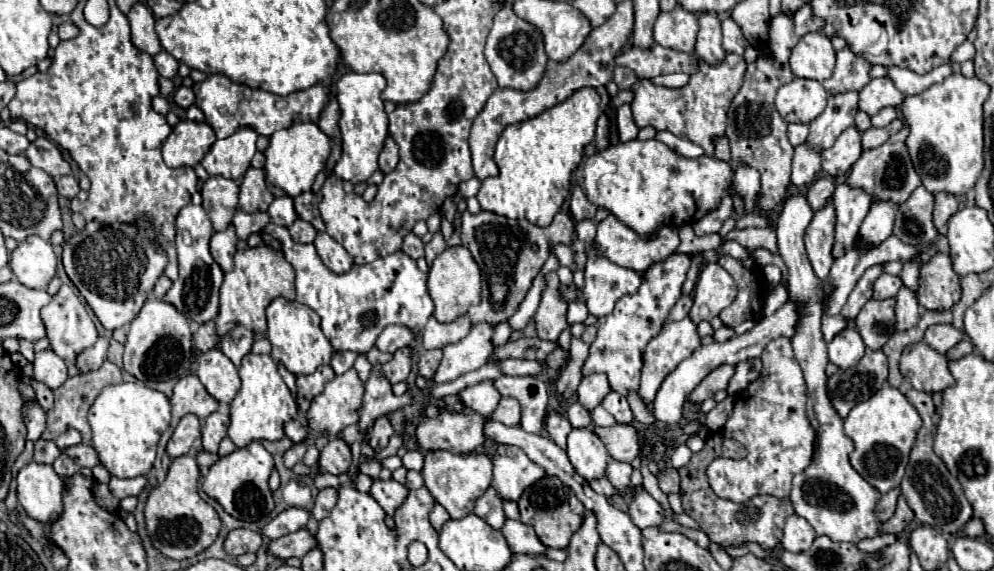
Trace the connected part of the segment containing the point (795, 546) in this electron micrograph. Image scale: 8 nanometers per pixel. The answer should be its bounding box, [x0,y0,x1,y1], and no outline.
[781,515,815,553]

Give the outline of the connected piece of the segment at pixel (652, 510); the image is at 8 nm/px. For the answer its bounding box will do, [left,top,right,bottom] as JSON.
[629,491,665,529]

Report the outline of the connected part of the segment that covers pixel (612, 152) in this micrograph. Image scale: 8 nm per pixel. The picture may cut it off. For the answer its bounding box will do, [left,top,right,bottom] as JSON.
[575,139,733,239]

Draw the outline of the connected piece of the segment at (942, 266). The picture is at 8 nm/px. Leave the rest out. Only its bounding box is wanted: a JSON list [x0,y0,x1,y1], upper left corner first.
[919,253,961,309]

